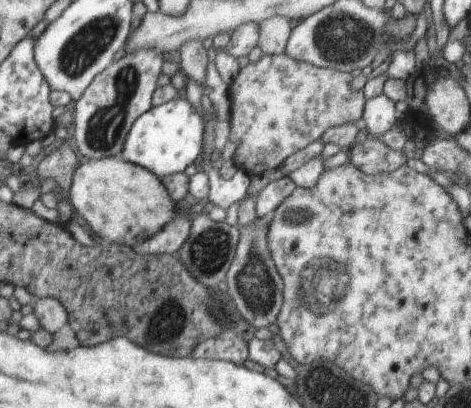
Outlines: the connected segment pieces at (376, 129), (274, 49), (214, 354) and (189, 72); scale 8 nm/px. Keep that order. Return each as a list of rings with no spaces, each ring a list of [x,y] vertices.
[[[382,93],[370,100],[366,99],[361,125],[372,136],[381,138],[386,132],[390,132],[401,118],[396,110],[396,104]]]
[[[272,16],[258,23],[258,34],[260,41],[257,47],[262,50],[263,55],[283,54],[286,42],[290,37],[290,20],[284,16]]]
[[[223,335],[208,338],[193,351],[193,358],[231,361],[237,365],[244,365],[249,359],[247,343],[237,335]]]
[[[190,41],[182,44],[180,51],[181,72],[187,80],[193,80],[202,85],[204,91],[212,92],[212,88],[206,82],[206,66],[209,64],[208,50],[203,46],[203,42]]]

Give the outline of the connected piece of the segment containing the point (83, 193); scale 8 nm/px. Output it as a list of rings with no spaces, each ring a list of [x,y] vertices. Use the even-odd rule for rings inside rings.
[[[121,156],[89,159],[77,166],[71,181],[69,200],[74,213],[78,213],[99,240],[106,238],[112,243],[120,243],[135,249],[140,242],[158,234],[174,216],[174,202],[168,198],[166,188],[153,172],[127,162]]]

